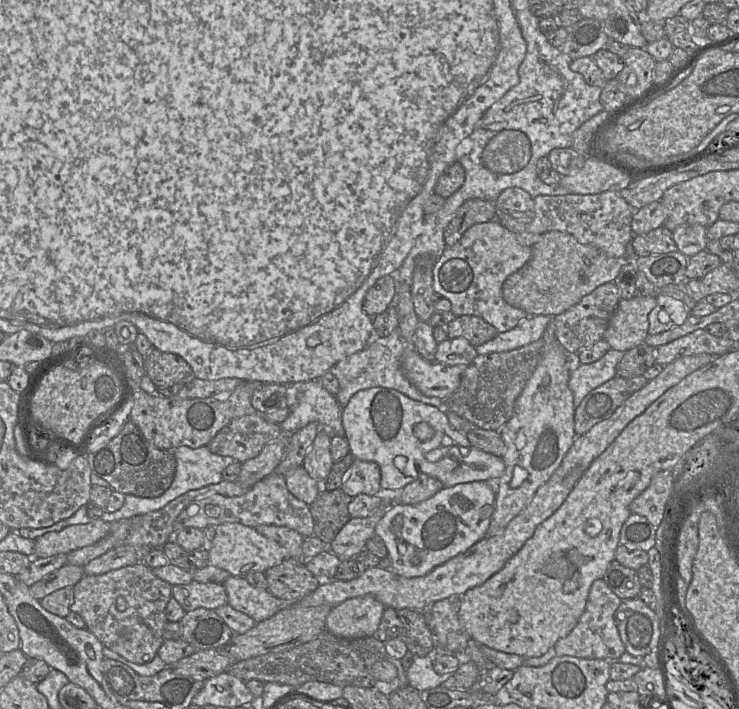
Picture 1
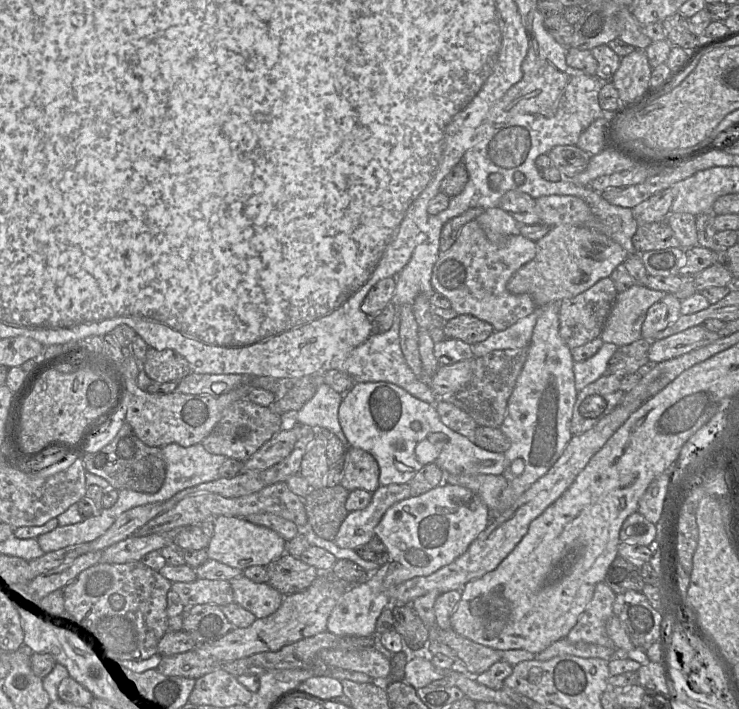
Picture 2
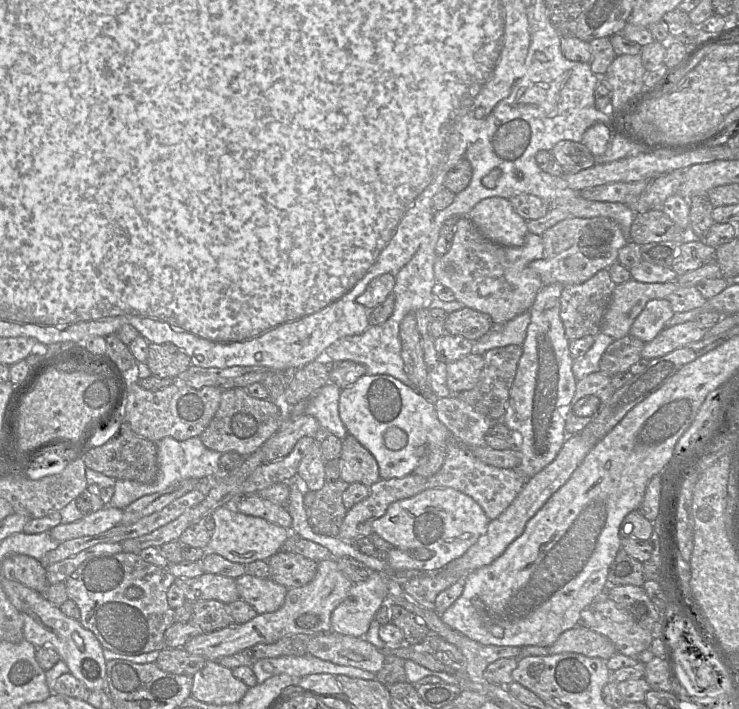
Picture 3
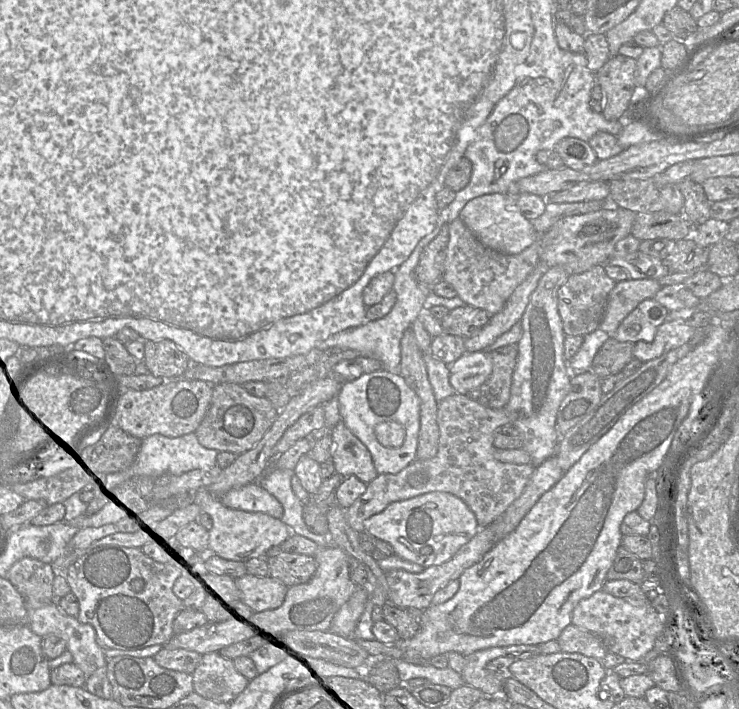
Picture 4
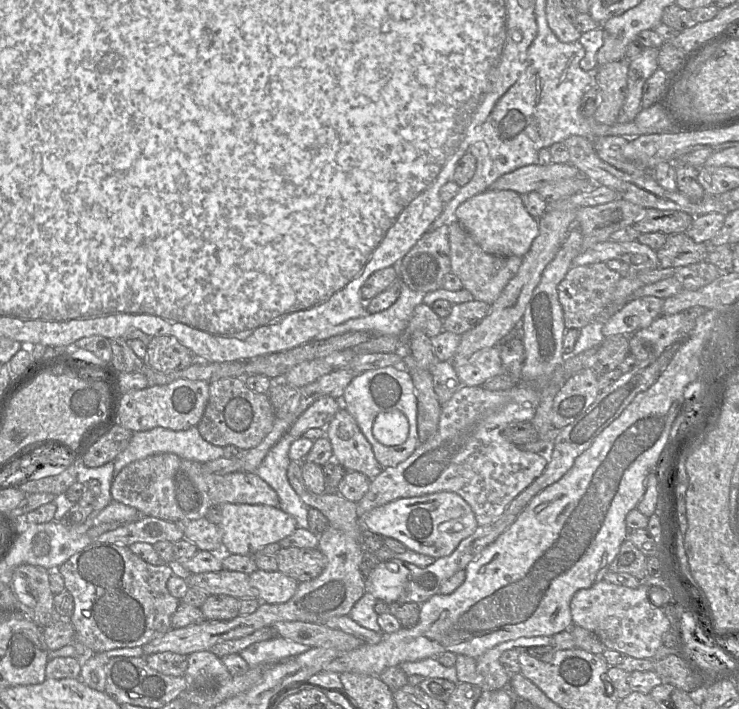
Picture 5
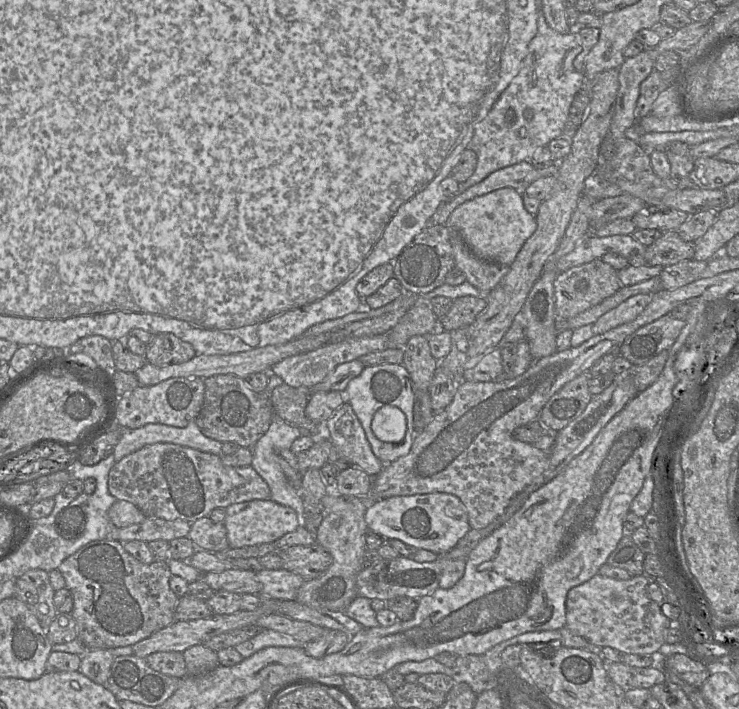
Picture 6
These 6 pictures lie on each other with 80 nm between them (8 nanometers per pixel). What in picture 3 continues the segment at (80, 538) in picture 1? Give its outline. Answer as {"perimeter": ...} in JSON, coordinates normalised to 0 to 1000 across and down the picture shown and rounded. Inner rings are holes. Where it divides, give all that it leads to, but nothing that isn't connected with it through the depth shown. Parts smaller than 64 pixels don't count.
{"perimeter":[[[142,712],[138,718],[115,726],[111,732],[80,739],[66,753],[70,760],[84,766],[89,762],[142,750],[162,739],[166,719]]]}

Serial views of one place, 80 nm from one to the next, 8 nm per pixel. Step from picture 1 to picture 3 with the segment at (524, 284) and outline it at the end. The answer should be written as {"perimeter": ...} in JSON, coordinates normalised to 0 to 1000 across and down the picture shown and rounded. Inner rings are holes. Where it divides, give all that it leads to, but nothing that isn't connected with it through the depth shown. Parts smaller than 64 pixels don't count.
{"perimeter":[[[821,306],[767,307],[732,333],[736,361],[720,368],[716,377],[729,388],[736,402],[756,399],[765,403],[794,396],[811,381],[823,379],[836,370],[838,353],[850,341],[838,317]]]}

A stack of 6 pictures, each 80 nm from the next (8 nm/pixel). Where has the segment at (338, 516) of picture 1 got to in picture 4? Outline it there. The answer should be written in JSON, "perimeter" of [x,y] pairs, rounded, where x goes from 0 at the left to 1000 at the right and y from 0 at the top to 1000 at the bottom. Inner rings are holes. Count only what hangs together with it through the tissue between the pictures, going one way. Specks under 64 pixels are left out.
{"perimeter":[[[453,667],[448,674],[437,677],[430,693],[421,697],[417,709],[410,712],[411,733],[429,753],[445,750],[441,725],[448,715],[457,711],[455,697],[465,674],[461,669]]]}

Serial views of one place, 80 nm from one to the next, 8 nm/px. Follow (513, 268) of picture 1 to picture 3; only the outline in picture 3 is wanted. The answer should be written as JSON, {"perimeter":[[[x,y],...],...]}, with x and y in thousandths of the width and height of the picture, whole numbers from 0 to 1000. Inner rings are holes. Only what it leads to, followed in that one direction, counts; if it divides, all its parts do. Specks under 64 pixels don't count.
{"perimeter":[[[624,306],[609,351],[593,361],[587,372],[587,388],[593,399],[614,413],[618,425],[660,443],[670,460],[679,460],[720,433],[736,401],[716,372],[735,361],[732,331],[714,327],[706,347],[681,347],[658,336],[635,306]]]}

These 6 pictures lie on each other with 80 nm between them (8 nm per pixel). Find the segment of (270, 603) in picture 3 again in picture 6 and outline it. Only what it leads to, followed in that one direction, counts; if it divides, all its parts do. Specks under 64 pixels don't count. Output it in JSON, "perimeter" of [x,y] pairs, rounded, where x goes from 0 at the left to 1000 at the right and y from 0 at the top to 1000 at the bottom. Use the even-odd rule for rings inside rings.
{"perimeter":[[[356,801],[348,807],[348,815],[355,824],[355,839],[373,846],[398,846],[413,821],[411,815],[384,801]]]}

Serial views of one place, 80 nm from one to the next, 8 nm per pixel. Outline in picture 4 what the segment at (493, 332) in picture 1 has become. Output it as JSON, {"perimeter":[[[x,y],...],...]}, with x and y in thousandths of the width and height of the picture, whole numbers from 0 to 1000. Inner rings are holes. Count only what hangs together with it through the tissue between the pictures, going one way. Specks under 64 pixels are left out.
{"perimeter":[[[636,430],[614,434],[598,451],[601,470],[632,478],[644,472],[663,451],[659,439]]]}

